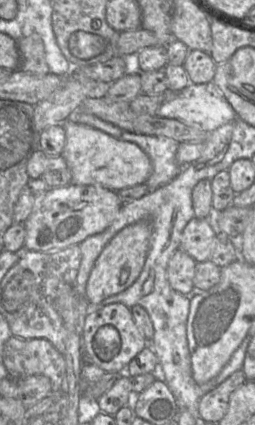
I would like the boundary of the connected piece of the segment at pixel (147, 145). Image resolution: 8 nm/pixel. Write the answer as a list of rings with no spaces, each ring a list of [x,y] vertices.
[[[123,131],[120,139],[135,143],[149,156],[152,173],[145,182],[149,191],[169,183],[183,168],[176,160],[180,142],[172,138]]]

